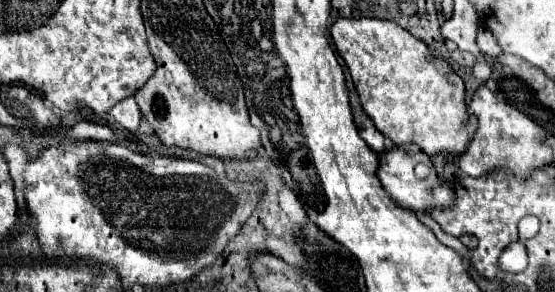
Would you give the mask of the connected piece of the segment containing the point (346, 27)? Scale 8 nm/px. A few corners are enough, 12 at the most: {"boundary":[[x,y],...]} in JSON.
{"boundary":[[384,19],[332,39],[396,147],[456,157],[474,139],[464,81]]}

